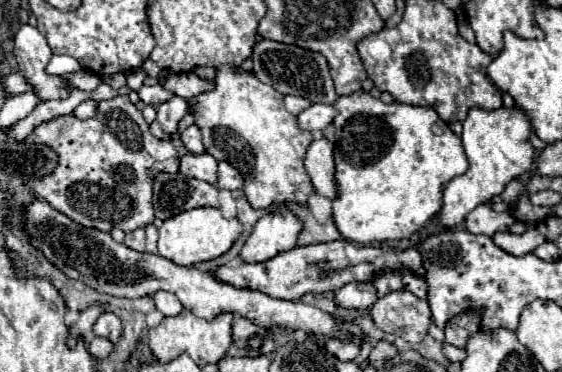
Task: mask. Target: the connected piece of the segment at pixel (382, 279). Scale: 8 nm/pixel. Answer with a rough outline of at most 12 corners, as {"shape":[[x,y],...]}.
{"shape":[[395,272],[377,274],[373,286],[379,296],[401,290],[401,276]]}

